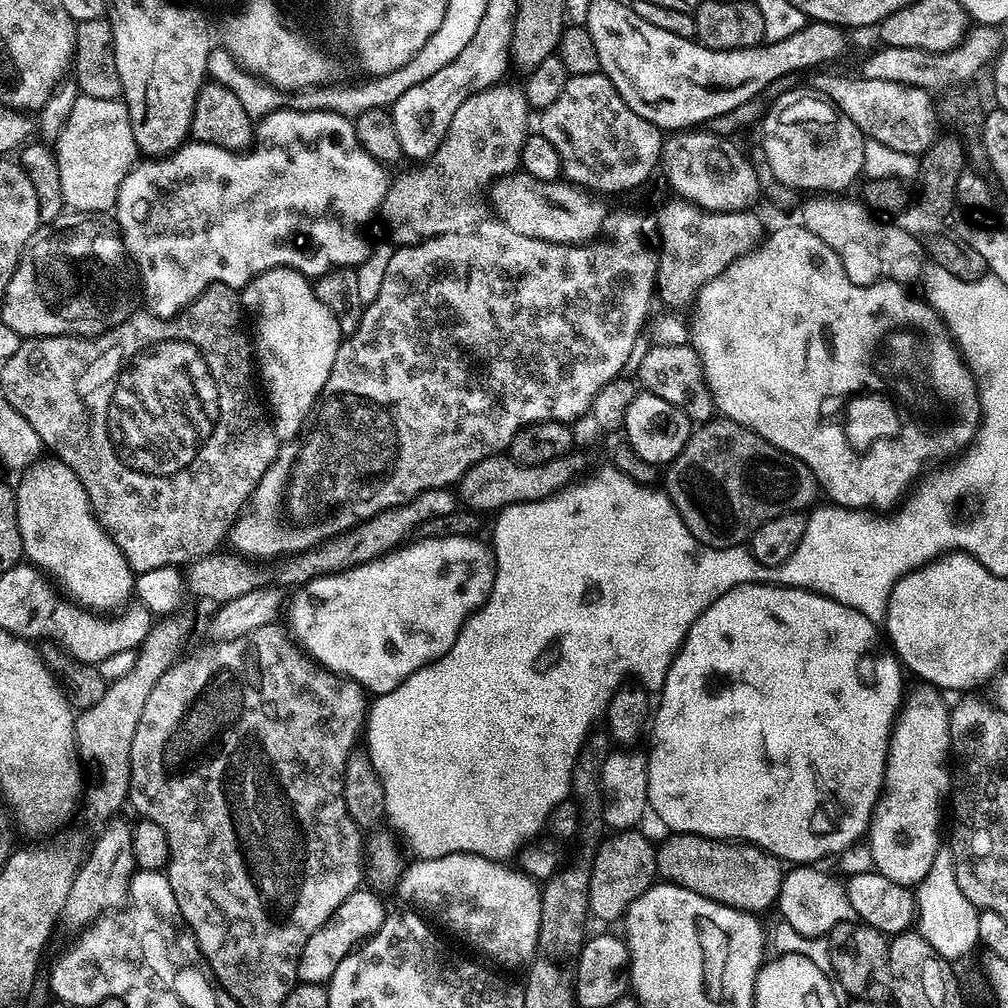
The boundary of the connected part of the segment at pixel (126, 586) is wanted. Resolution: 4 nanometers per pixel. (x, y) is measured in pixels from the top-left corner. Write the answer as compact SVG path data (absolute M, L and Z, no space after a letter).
M39 458L19 473L20 485L17 483L14 488L18 530L22 534L22 546L27 563L39 568L41 572L49 574L57 581L60 579L66 588L64 590L78 604L90 610L115 609L133 595L132 567L126 562L118 546L105 534L101 524L96 521L86 490L82 482L78 482L78 474L74 474L74 470L70 470L70 466L59 458L47 459Z

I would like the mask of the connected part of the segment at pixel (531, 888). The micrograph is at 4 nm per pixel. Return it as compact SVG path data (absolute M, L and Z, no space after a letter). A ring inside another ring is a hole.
M467 852L413 861L400 873L398 893L408 903L405 905L411 906L433 925L441 924L450 935L469 944L477 957L485 956L480 958L497 969L523 969L531 965L542 918L541 885L537 881L515 866L487 860L485 856L470 856Z

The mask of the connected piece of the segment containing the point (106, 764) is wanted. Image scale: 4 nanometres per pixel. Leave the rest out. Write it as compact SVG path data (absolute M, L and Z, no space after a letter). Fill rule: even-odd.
M168 614L157 619L152 625L150 634L141 642L136 652L136 661L122 678L111 681L105 694L98 702L83 709L76 716L76 750L81 765L96 772L96 789L92 796L96 799L96 808L100 812L116 814L128 800L130 786L130 746L134 742L134 730L138 730L138 718L142 714L142 706L146 706L146 698L150 698L150 690L154 690L154 682L166 674L185 651L184 643L192 632L192 620L188 616Z

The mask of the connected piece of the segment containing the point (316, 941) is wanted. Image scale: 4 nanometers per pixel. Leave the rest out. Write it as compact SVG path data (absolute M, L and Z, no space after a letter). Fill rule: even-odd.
M358 890L354 894L350 894L350 898L346 898L346 902L342 902L342 906L338 906L338 910L334 910L332 917L317 932L310 934L310 942L306 942L298 962L296 974L299 983L327 985L328 981L332 979L334 970L338 970L338 962L342 962L342 958L346 958L382 926L386 907L384 908L383 902L376 897L379 895L375 891L364 891Z

